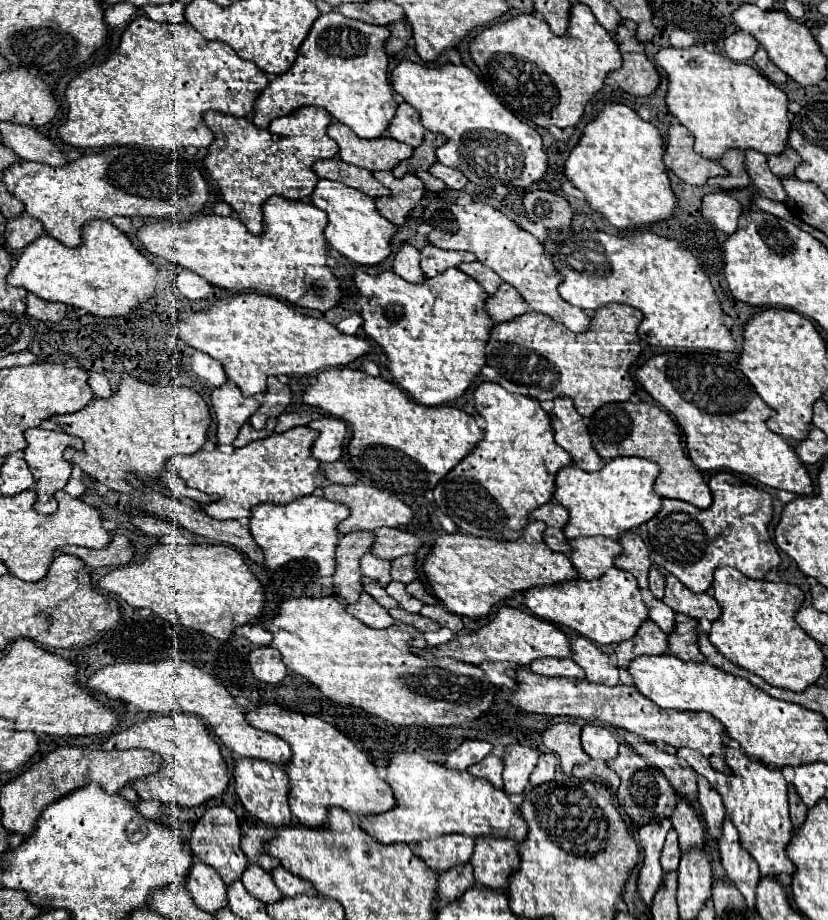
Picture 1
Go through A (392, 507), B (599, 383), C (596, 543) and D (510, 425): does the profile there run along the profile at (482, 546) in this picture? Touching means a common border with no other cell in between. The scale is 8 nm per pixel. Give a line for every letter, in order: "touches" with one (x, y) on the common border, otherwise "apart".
A: apart
B: apart
C: touches (573, 565)
D: touches (495, 538)

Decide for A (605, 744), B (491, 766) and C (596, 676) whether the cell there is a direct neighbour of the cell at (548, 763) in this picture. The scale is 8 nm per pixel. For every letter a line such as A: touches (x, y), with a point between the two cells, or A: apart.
A: apart
B: apart
C: apart

